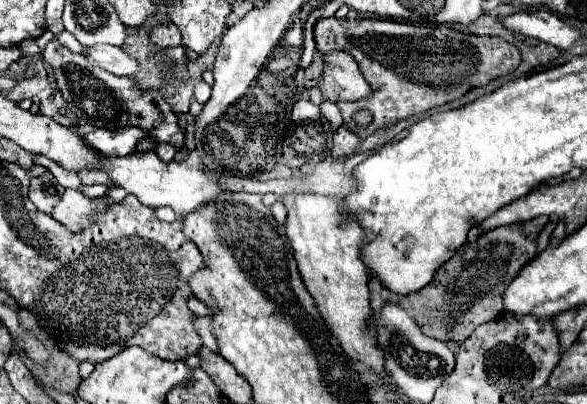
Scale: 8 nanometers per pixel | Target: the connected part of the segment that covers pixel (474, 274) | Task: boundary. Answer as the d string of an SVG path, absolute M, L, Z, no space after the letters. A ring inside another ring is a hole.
M506 225L482 233L474 243L464 243L440 269L434 279L416 293L398 297L398 305L434 339L462 343L478 325L496 319L502 309L502 293L516 273L538 253L538 239L524 235L522 225Z

